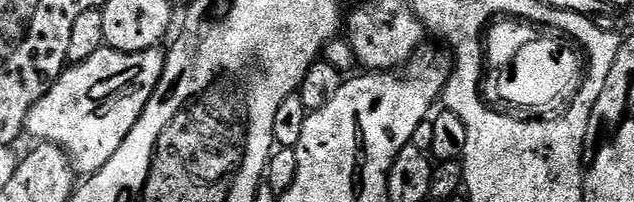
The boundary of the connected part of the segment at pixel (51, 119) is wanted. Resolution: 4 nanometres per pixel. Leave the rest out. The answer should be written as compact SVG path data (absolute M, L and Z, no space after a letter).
M109 48L92 52L88 60L63 70L56 84L28 112L25 133L39 143L62 147L79 175L95 174L116 156L116 148L140 120L165 67L166 50L162 48L131 54Z

